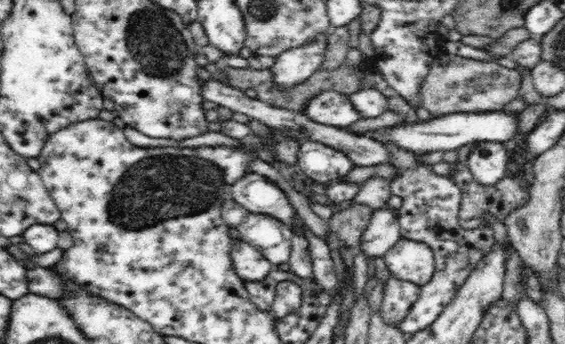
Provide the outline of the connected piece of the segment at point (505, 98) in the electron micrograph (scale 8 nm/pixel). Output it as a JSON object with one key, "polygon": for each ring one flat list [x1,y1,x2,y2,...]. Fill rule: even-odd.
{"polygon":[[443,52,433,60,427,78,419,87,419,102,432,117,443,117,449,113,499,111,519,97,521,82,522,77,516,69,491,60,479,61]]}

